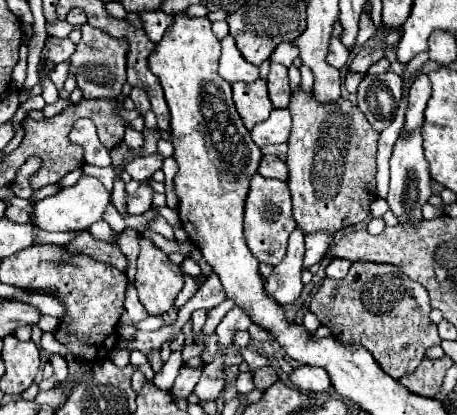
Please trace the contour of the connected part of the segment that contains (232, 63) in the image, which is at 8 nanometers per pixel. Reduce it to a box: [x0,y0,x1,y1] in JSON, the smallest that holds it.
[219,36,259,82]

